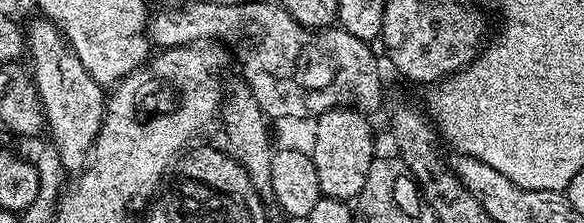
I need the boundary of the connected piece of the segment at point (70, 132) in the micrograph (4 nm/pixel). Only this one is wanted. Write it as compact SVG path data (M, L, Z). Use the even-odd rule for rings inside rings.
M37 17L27 27L27 55L33 58L31 74L45 111L47 135L53 138L50 139L51 145L59 153L66 172L80 172L105 116L106 92L102 84L97 83L87 69L83 69L83 61L79 61L65 36L50 19Z

